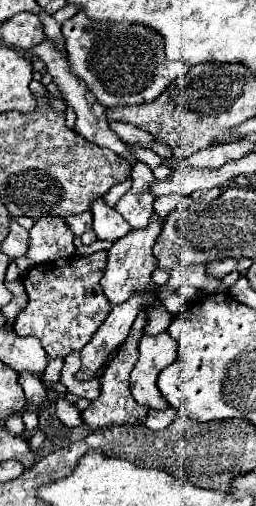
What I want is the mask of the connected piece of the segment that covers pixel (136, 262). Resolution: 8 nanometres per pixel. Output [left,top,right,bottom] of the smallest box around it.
[101,216,161,306]

